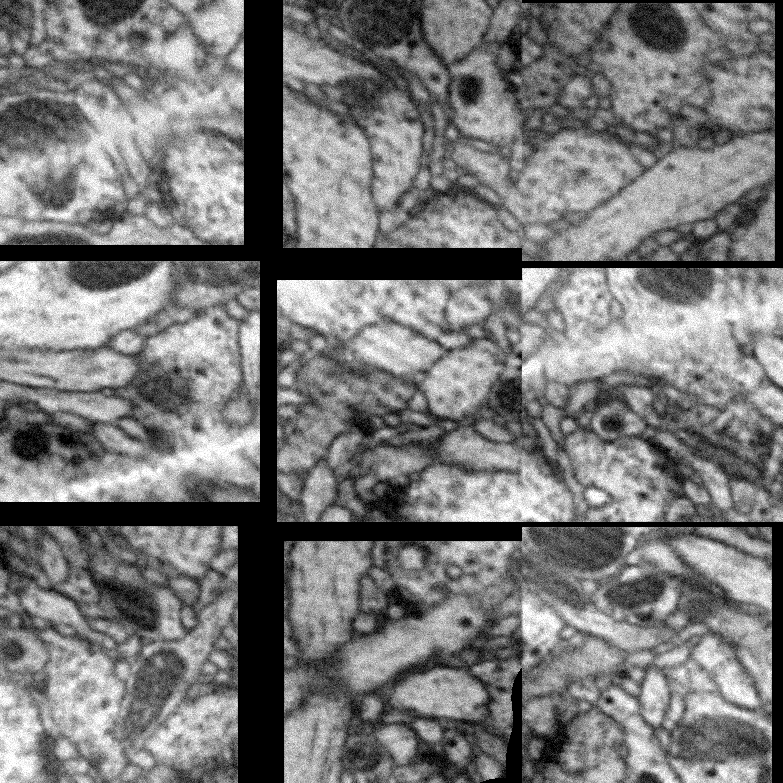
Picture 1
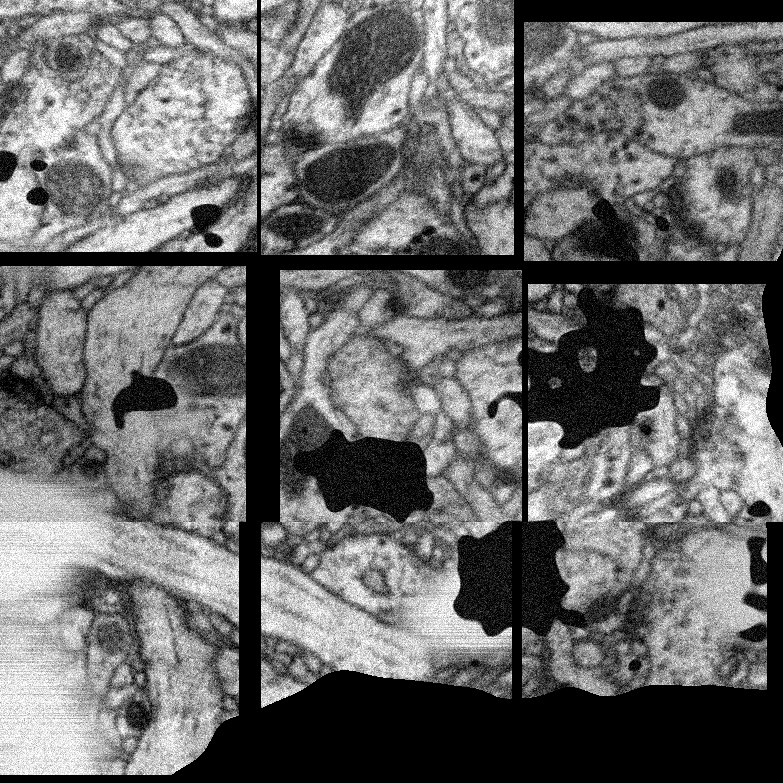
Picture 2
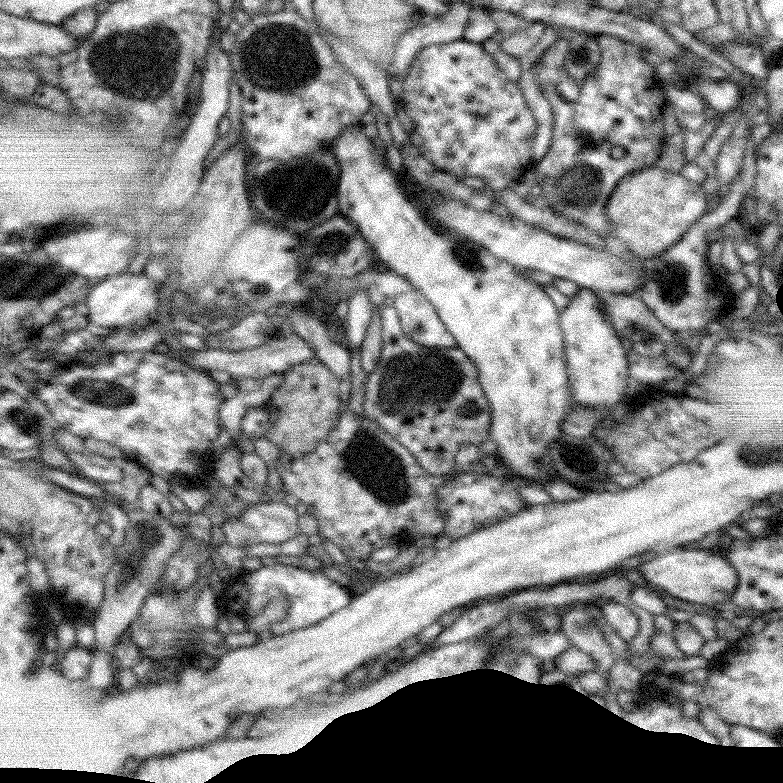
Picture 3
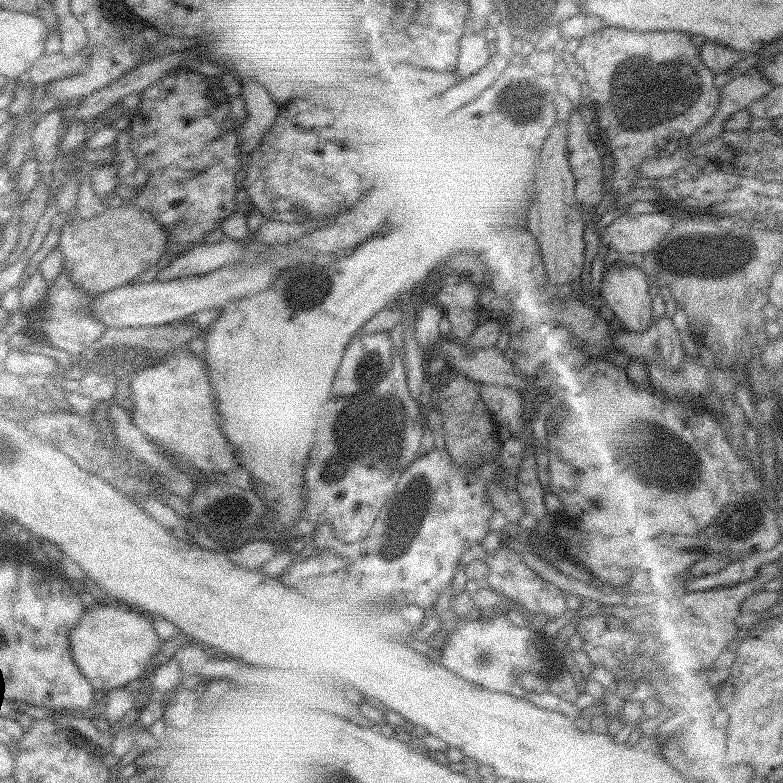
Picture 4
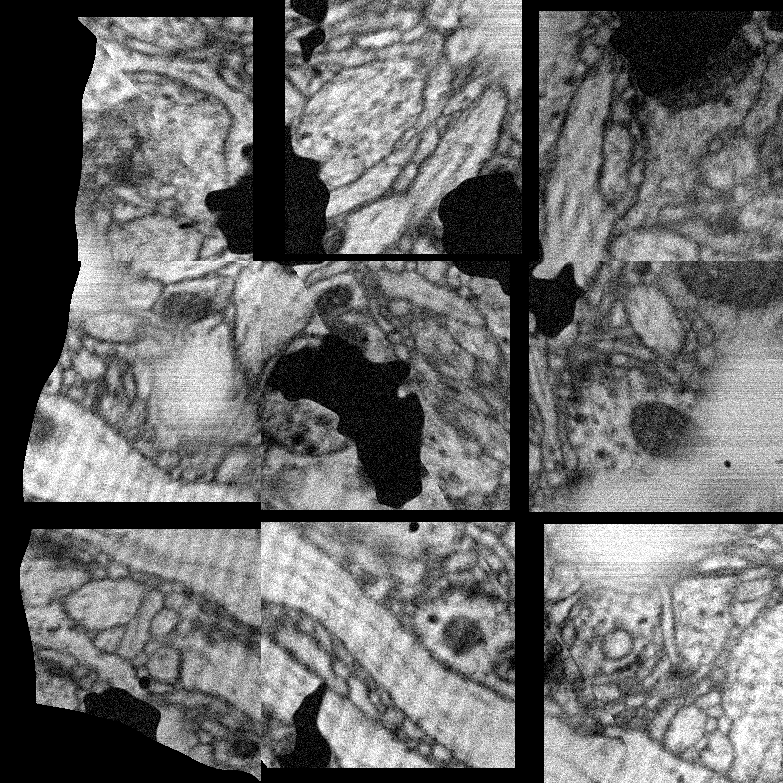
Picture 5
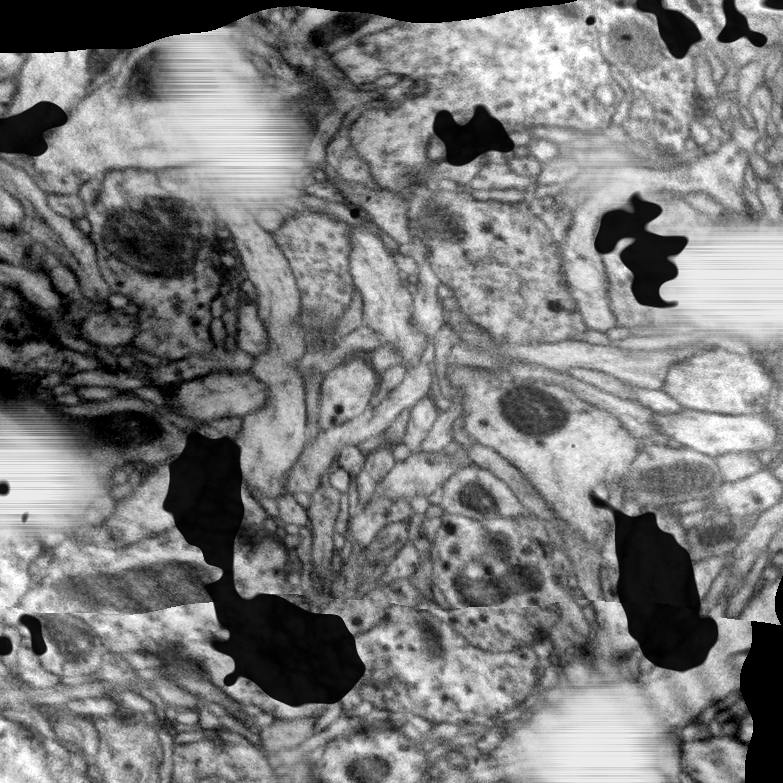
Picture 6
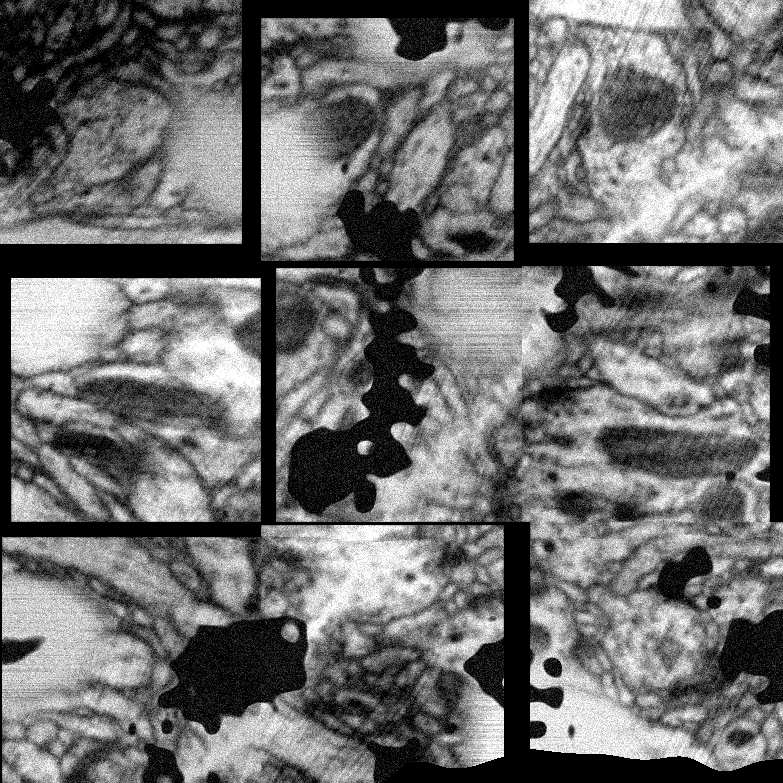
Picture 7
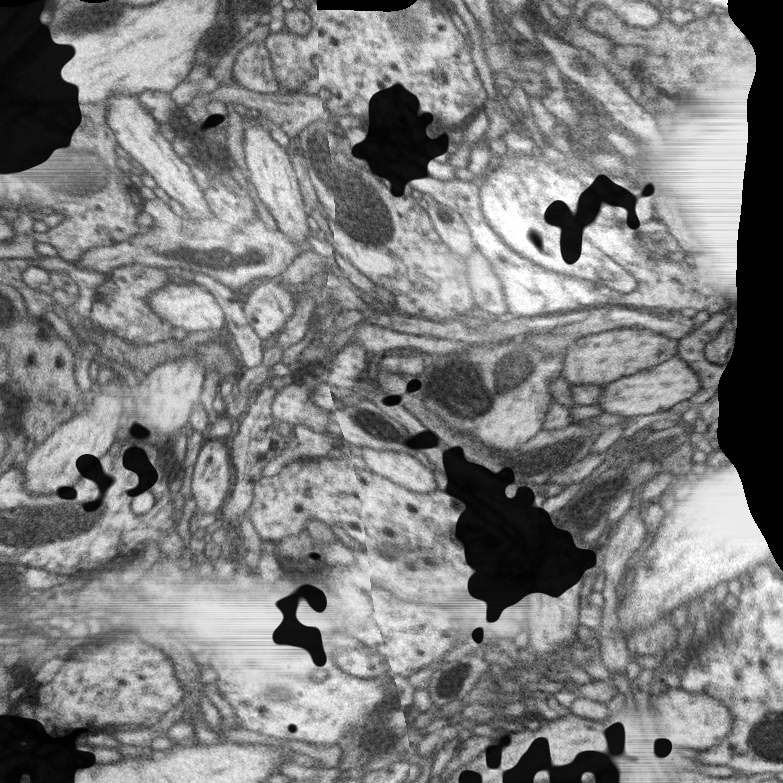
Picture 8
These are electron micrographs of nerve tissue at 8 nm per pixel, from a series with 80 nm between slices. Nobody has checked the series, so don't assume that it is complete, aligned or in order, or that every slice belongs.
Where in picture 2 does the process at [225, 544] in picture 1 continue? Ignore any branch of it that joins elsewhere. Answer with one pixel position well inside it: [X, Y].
[456, 402]

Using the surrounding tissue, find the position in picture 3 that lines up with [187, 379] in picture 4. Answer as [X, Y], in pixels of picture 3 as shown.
[578, 343]

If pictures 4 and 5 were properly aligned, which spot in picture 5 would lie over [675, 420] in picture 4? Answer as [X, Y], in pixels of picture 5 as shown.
[681, 404]

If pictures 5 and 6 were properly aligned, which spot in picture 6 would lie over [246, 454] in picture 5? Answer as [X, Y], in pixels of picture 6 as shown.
[567, 660]

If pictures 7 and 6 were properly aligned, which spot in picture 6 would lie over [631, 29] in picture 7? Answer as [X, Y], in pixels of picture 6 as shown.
[145, 164]

